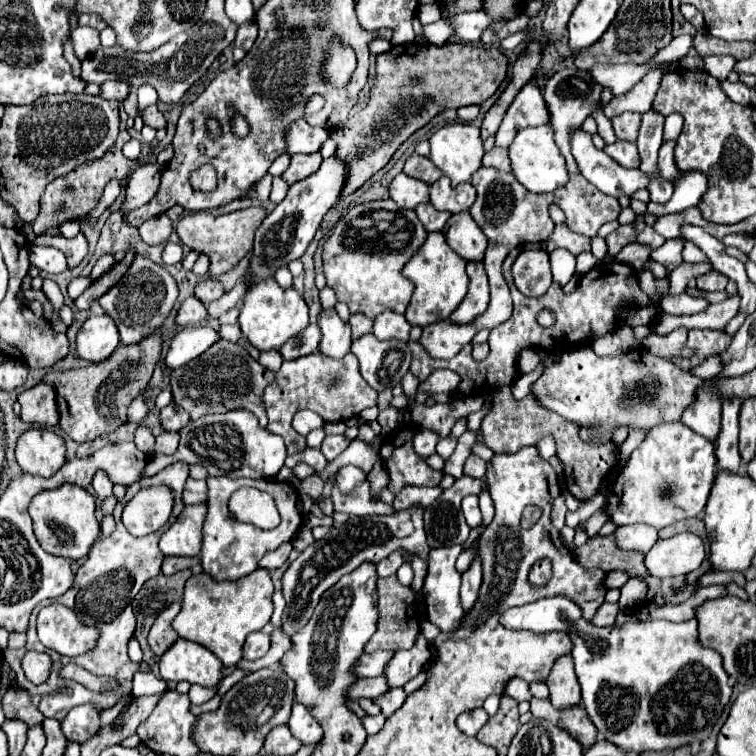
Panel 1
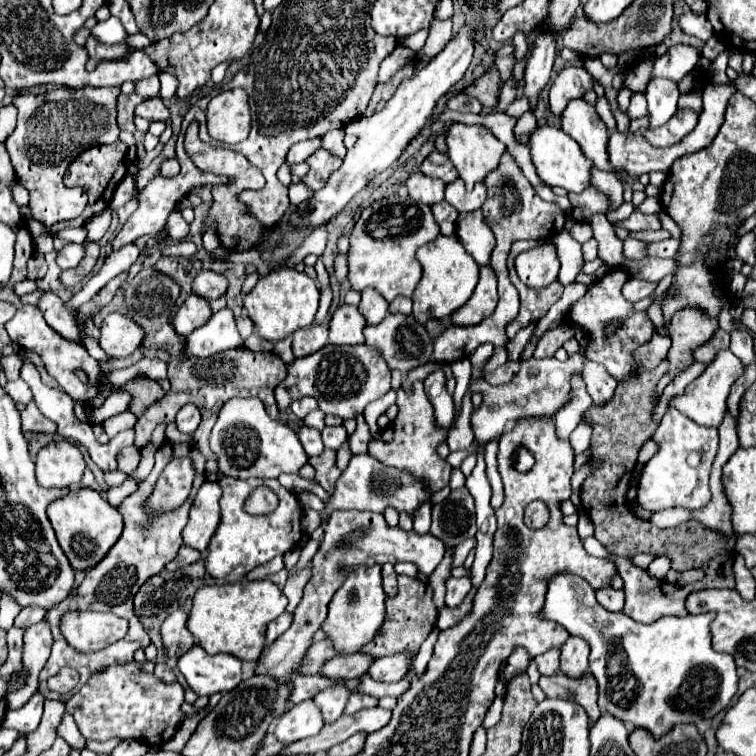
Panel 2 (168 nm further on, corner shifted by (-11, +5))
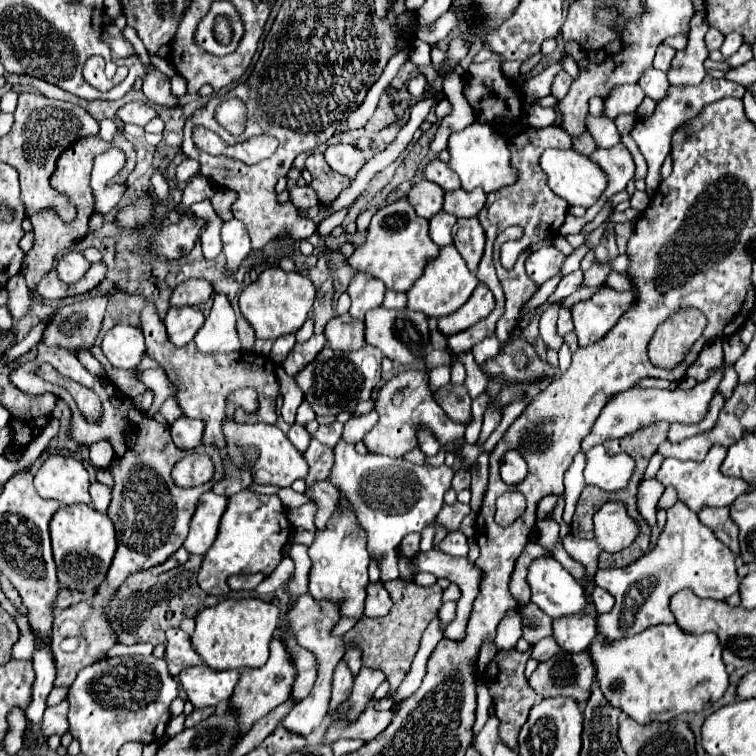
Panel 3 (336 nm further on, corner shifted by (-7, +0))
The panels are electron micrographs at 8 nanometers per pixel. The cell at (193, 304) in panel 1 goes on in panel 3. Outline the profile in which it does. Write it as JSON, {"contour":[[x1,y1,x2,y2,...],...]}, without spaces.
{"contour":[[194,306,170,308,164,318,168,338,176,346,188,344,196,336,196,332,200,330,202,324,204,324,204,314]]}

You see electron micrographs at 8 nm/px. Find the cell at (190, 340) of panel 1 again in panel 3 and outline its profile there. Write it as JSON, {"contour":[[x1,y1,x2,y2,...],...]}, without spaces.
{"contour":[[216,294,212,310,194,338,200,352,234,352,240,350,240,340,236,332,236,314,228,302,228,296]]}

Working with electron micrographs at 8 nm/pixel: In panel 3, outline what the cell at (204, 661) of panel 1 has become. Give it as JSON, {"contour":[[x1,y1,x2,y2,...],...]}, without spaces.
{"contour":[[200,664,186,668,180,674,180,684,194,708,206,708,228,700,238,684,238,678,238,670,214,672,206,664]]}

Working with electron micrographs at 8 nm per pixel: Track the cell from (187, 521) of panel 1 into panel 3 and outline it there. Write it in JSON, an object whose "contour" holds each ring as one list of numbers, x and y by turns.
{"contour":[[206,492,198,500,198,508,190,522,190,534,184,542,184,548,190,554,206,554,208,548,214,544,218,534,218,524,226,510,226,504,228,498,218,496,214,492]]}

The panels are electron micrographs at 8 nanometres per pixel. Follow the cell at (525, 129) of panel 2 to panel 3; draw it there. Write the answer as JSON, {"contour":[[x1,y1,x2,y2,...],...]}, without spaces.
{"contour":[[534,104,534,106,526,106,526,110,530,110,526,114,526,122,530,126,546,128,546,126,554,124,554,120,556,120,556,110,554,108,542,108,542,106]]}

